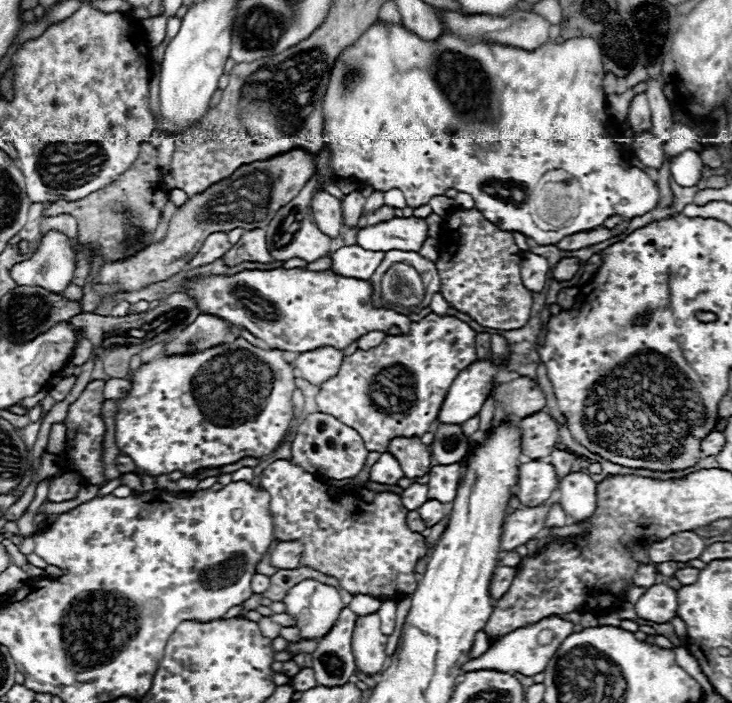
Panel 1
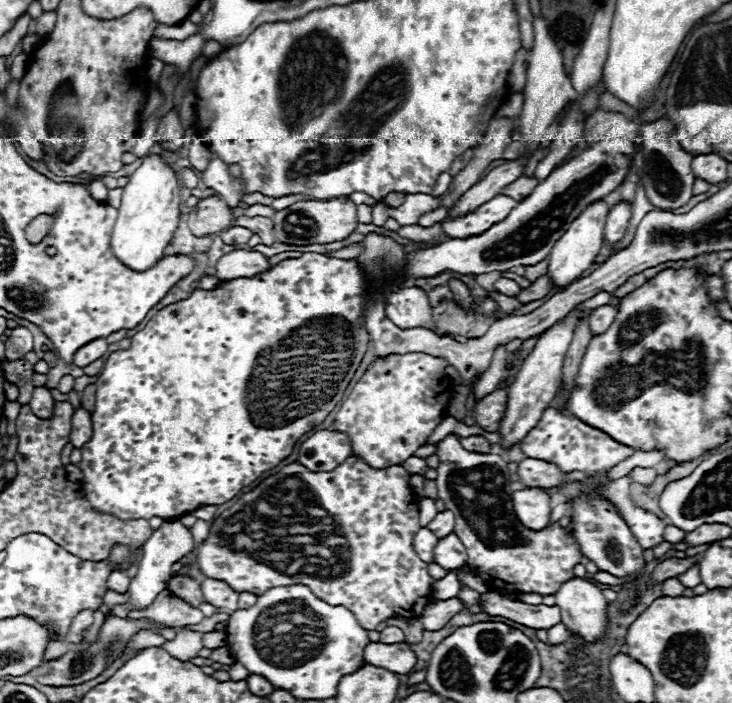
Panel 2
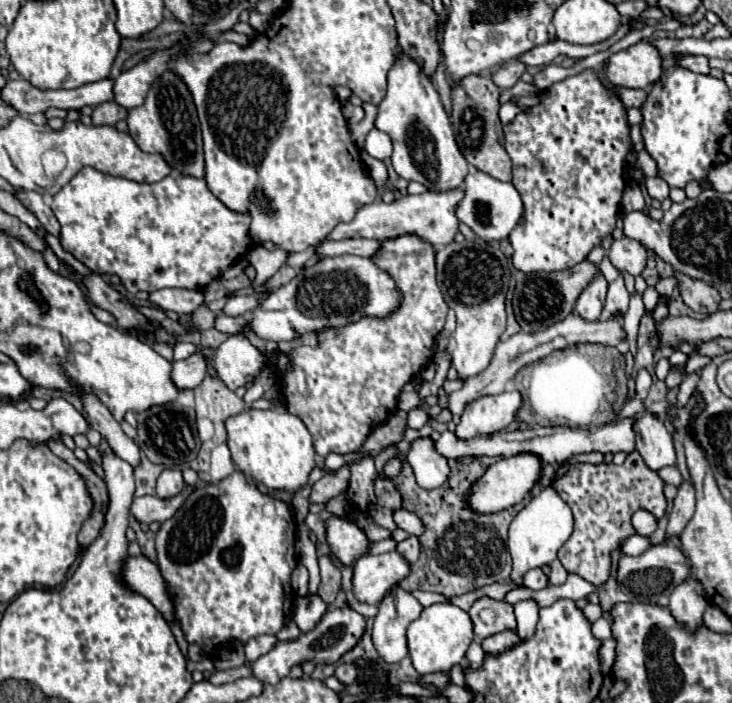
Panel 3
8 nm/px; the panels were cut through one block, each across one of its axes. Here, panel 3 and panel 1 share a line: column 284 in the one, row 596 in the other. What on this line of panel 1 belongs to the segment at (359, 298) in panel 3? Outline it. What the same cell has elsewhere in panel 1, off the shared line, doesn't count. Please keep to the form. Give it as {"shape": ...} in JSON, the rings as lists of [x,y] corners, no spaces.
{"shape":[[[304,580],[296,584],[282,598],[282,602],[286,612],[296,618],[296,628],[300,630],[302,640],[324,638],[344,608],[338,590],[316,580]]]}

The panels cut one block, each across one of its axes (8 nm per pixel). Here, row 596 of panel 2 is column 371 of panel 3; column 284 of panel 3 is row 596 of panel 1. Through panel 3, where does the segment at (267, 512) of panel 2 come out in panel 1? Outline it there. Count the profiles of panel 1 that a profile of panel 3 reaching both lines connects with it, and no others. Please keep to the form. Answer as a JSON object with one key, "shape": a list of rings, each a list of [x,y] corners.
{"shape":[[[290,460],[272,462],[260,476],[260,486],[270,494],[270,514],[274,524],[274,540],[284,542],[300,542],[304,546],[300,554],[300,566],[314,568],[326,576],[334,576],[344,590],[352,596],[368,594],[378,600],[398,600],[406,594],[412,594],[418,586],[416,564],[420,558],[430,556],[434,546],[428,548],[428,540],[412,532],[406,524],[408,510],[402,506],[400,496],[394,492],[378,492],[372,502],[364,502],[354,492],[344,492],[340,496],[328,494],[328,484],[316,480],[308,472],[302,472]]]}

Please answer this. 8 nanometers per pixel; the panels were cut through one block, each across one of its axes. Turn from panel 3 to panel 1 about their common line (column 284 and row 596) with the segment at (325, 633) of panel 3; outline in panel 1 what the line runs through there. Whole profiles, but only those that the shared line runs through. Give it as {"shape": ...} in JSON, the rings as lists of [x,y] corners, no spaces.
{"shape":[[[654,584],[640,596],[640,600],[634,604],[634,610],[642,620],[650,620],[658,624],[668,622],[676,616],[678,610],[676,592],[666,584]]]}

